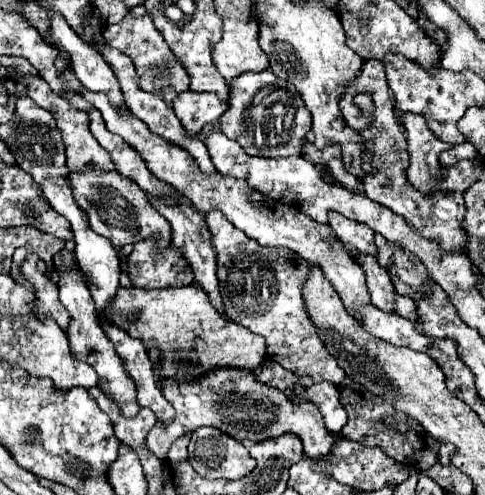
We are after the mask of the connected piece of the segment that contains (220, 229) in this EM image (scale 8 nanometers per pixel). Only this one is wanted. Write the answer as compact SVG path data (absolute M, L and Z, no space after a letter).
M211 211L205 217L211 231L211 245L217 255L217 279L225 315L251 333L265 337L269 359L275 359L297 377L311 377L313 383L329 381L333 385L343 385L343 369L327 353L315 333L315 325L305 313L301 289L307 281L309 263L287 249L271 247L271 253L257 253L261 245L229 223L221 211Z

